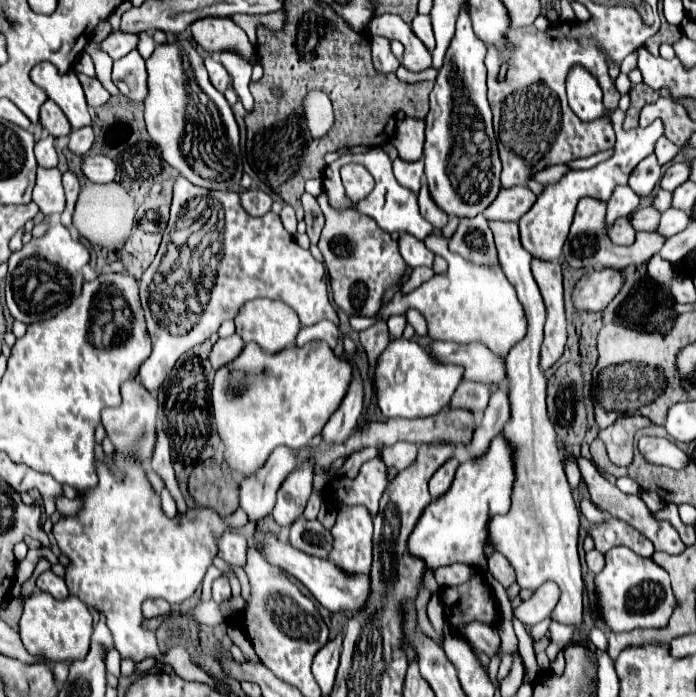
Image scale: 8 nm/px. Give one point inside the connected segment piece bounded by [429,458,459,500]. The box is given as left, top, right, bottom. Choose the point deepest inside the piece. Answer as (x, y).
(441, 482)

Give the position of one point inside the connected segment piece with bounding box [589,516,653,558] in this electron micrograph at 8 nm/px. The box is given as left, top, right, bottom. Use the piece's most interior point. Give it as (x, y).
(613, 532)

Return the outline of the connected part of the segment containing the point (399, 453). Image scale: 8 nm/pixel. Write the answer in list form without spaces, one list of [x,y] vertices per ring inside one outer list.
[[[399,442],[399,444],[393,444],[393,446],[387,446],[383,452],[381,452],[381,458],[387,466],[395,466],[397,470],[403,470],[403,468],[409,468],[415,458],[417,458],[417,450],[415,446],[411,446],[409,442]]]

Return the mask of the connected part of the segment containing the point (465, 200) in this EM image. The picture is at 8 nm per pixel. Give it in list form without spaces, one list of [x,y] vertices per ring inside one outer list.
[[[461,8],[457,18],[457,32],[437,74],[435,88],[431,92],[431,110],[425,120],[427,140],[423,162],[429,194],[447,216],[473,218],[485,212],[485,208],[501,190],[501,162],[485,86],[485,52],[487,46],[475,36],[467,8]]]

